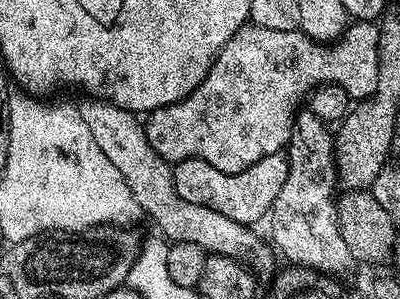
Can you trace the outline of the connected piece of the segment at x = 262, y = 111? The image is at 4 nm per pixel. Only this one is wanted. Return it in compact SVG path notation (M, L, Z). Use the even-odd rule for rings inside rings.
M353 21L346 28L345 34L336 43L328 45L320 41L313 41L308 35L302 33L300 28L292 29L291 31L271 31L271 27L259 27L258 25L247 23L238 33L231 35L231 39L227 39L227 47L223 47L223 51L219 51L219 55L215 59L215 63L211 67L207 79L203 79L203 83L199 83L199 87L195 87L195 91L191 91L191 95L187 95L179 103L171 103L167 107L154 109L152 113L144 118L143 124L145 126L145 134L147 135L147 143L151 143L154 151L164 161L170 163L186 161L194 157L195 159L203 159L207 163L211 163L211 167L219 167L219 171L223 171L224 173L238 173L239 171L243 171L247 167L251 167L251 163L259 163L259 159L267 159L267 155L280 153L288 146L289 137L293 134L294 117L297 116L309 94L319 86L342 85L347 91L347 95L354 102L363 101L365 98L370 97L379 83L380 34L380 28L372 21Z

